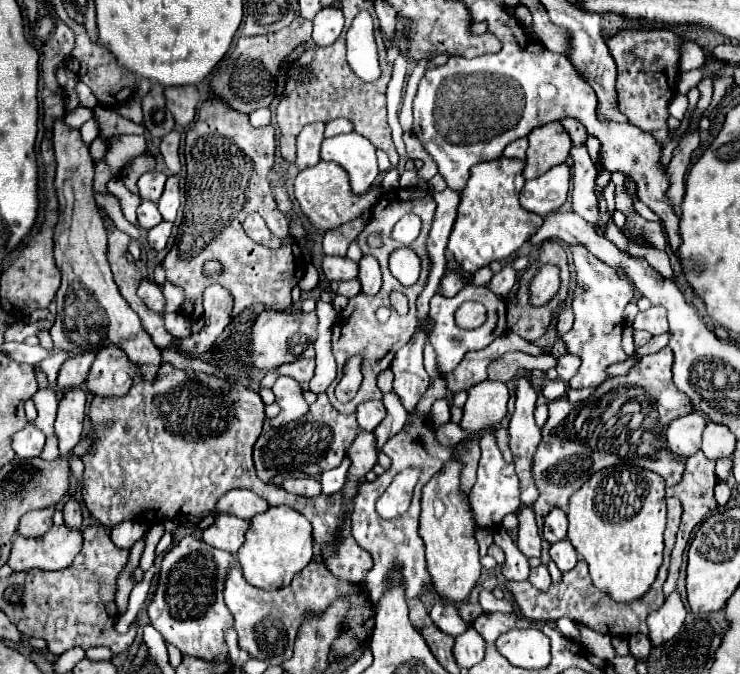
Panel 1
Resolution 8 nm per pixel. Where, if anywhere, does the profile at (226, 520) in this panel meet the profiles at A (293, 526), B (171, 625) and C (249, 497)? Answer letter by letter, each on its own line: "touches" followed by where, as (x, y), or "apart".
A: touches (244, 538)
B: touches (216, 547)
C: touches (234, 515)

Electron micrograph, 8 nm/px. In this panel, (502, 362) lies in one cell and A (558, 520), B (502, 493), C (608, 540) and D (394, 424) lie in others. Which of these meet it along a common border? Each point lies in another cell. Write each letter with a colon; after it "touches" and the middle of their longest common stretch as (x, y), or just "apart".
A: apart
B: apart
C: apart
D: apart

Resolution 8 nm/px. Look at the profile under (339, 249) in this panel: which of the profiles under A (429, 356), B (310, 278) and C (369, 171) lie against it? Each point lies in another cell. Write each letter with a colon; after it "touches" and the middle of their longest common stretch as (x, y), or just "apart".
A: apart
B: apart
C: apart

